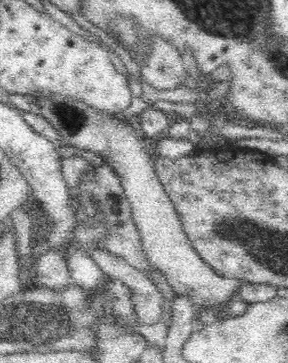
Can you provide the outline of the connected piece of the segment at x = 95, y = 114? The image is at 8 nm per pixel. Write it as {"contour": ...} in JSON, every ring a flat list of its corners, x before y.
{"contour":[[31,94,35,96,36,103,41,108,41,115,59,132,62,143,70,144,88,152,94,152,103,156,107,160,110,167,114,167,114,171,120,175,122,181,122,189,128,197,132,220,137,224,140,239,142,239,142,249,146,253,146,258,150,265,158,272,162,272,168,280,169,286,175,290,179,296,190,296,191,302,202,311,206,309,214,309,218,311,220,316,226,316,228,310,228,302,230,302,242,285,246,284,242,280,234,280,219,276,212,267,204,263,202,257,198,255,196,249,190,243,190,239,186,236,186,231,182,228,182,221,178,217,174,203,164,190,160,179,157,177,152,155,152,142,144,136,136,127,135,122,130,119,118,121,112,117,112,113,100,112,88,106,85,102,73,100,69,96,61,96,61,94]]}

